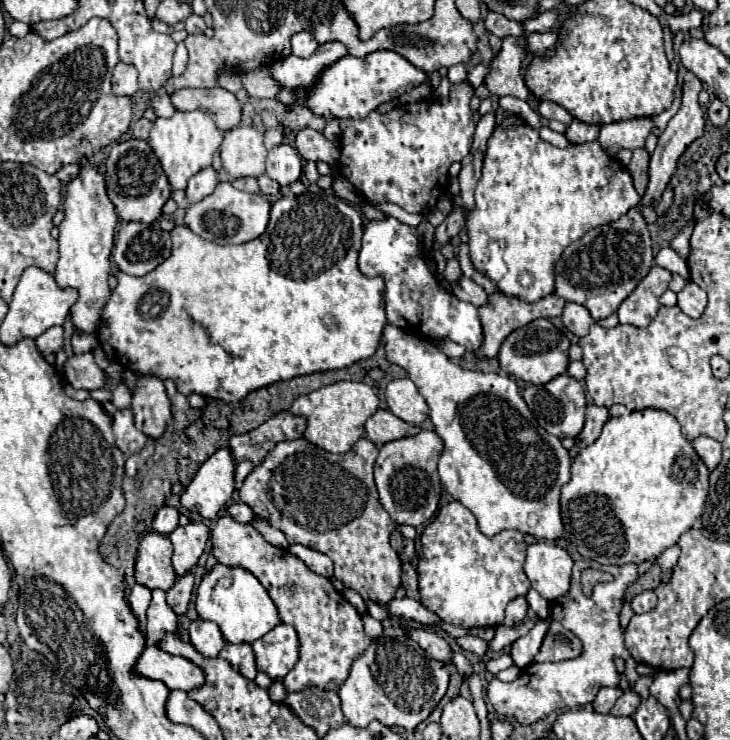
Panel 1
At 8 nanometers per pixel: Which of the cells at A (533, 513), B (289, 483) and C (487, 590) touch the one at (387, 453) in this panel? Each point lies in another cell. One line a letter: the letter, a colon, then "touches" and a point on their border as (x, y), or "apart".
A: touches (439, 457)
B: touches (378, 492)
C: touches (433, 516)

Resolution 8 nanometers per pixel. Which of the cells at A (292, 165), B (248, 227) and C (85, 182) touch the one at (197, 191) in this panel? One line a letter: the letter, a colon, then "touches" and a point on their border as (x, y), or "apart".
A: apart
B: touches (208, 194)
C: apart

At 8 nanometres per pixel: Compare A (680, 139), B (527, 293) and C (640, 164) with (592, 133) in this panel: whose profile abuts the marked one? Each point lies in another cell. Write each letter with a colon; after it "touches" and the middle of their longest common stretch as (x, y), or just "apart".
A: apart
B: touches (584, 142)
C: apart

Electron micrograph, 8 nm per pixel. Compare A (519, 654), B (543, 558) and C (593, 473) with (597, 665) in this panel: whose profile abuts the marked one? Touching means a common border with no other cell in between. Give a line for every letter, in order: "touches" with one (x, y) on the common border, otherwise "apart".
A: touches (526, 666)
B: touches (569, 584)
C: touches (609, 564)

